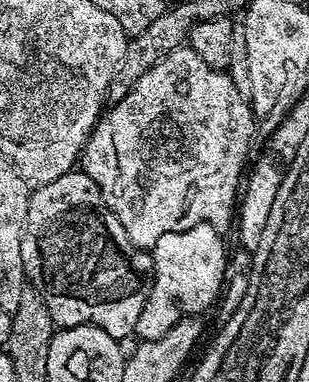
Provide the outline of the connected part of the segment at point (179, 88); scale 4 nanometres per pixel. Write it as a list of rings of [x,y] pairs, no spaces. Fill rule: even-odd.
[[[185,44],[158,60],[122,100],[111,103],[101,113],[84,145],[79,165],[84,174],[98,184],[110,212],[118,216],[132,243],[151,248],[166,232],[186,232],[186,228],[203,222],[217,228],[225,228],[231,222],[233,225],[238,191],[250,162],[248,149],[252,146],[256,126],[258,122],[252,117],[252,107],[247,97],[238,92],[230,74],[210,68],[198,52]]]

